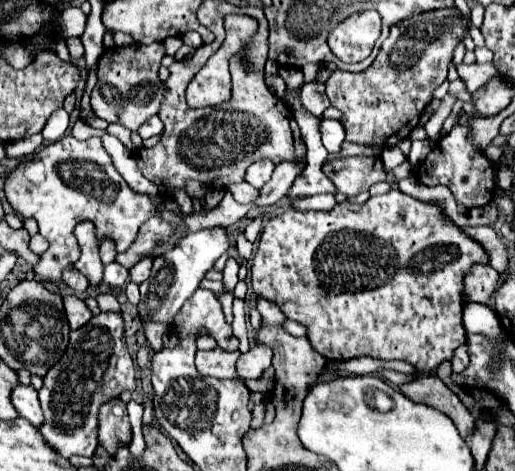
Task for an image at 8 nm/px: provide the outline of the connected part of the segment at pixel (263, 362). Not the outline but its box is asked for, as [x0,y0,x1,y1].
[236,345,272,381]

